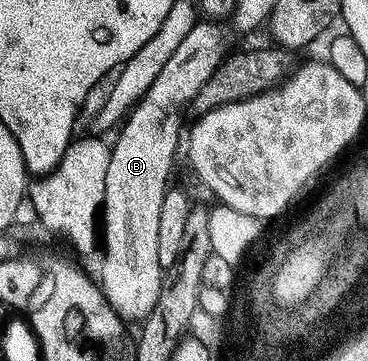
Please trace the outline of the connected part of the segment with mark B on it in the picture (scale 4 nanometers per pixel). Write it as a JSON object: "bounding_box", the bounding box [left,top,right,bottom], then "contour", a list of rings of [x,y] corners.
{"bounding_box":[98,20,226,320],"contour":[[[212,20],[197,21],[195,26],[186,32],[182,44],[162,67],[162,72],[154,76],[154,84],[141,96],[139,102],[128,111],[119,127],[120,135],[116,143],[111,143],[110,164],[106,168],[106,188],[102,207],[102,250],[104,259],[100,262],[98,285],[117,314],[125,320],[137,318],[143,320],[151,312],[158,300],[162,271],[158,264],[158,215],[162,212],[164,191],[169,185],[168,177],[172,174],[172,161],[176,158],[176,145],[181,145],[180,121],[183,110],[191,107],[194,96],[202,92],[202,84],[214,76],[214,72],[226,57],[224,51],[224,34],[217,23]]]}

